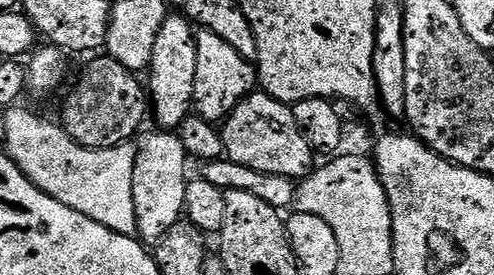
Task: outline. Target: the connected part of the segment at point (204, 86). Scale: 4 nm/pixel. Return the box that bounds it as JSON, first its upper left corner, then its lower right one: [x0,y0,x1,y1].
[193,30,259,125]

